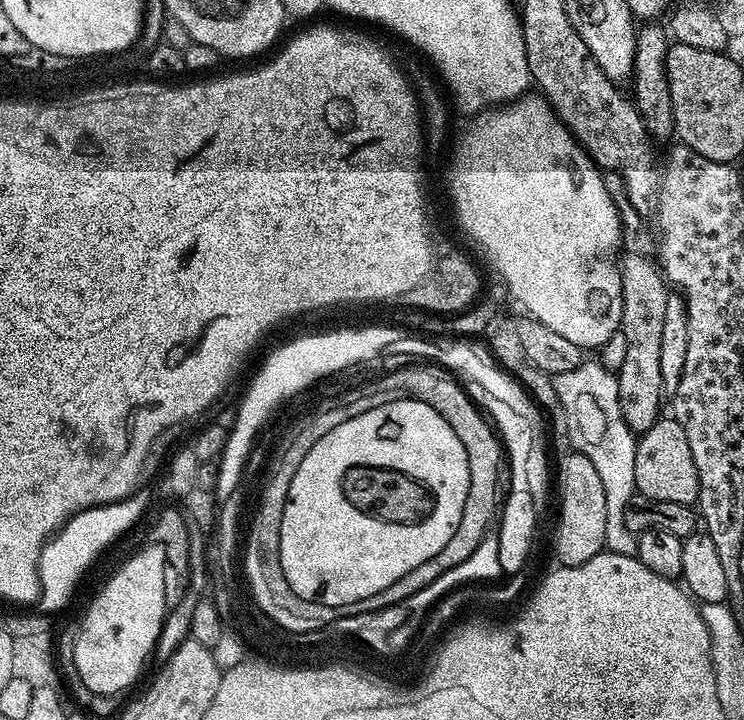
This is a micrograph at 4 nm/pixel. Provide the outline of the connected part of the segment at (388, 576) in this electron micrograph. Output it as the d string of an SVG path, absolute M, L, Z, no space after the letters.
M392 398L389 401L389 404L377 403L374 410L366 410L362 414L352 416L323 435L311 447L306 458L303 458L290 484L281 524L282 574L295 594L320 602L329 610L344 608L347 604L356 606L360 600L378 594L378 590L386 590L386 586L398 582L402 574L410 574L414 566L422 566L422 562L434 558L434 554L438 554L438 550L442 550L442 546L446 546L446 542L454 538L454 530L458 530L458 522L462 522L462 506L466 506L466 490L470 486L470 466L466 462L466 450L462 442L458 442L458 434L454 434L454 430L450 430L450 422L446 422L446 418L442 418L442 414L434 410L434 406L426 406L426 402L407 398Z

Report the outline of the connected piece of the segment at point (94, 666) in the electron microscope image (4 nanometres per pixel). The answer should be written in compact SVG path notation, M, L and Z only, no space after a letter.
M147 546L136 552L92 600L79 621L73 646L74 666L82 682L98 695L123 693L140 676L164 624L166 607L163 596L164 551Z

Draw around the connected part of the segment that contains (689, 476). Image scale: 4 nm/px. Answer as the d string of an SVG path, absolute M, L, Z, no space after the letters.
M675 418L658 419L650 430L639 433L634 454L634 482L637 493L646 498L654 498L658 502L696 504L700 489L698 470L694 467L694 454L690 454L686 430L682 430Z

